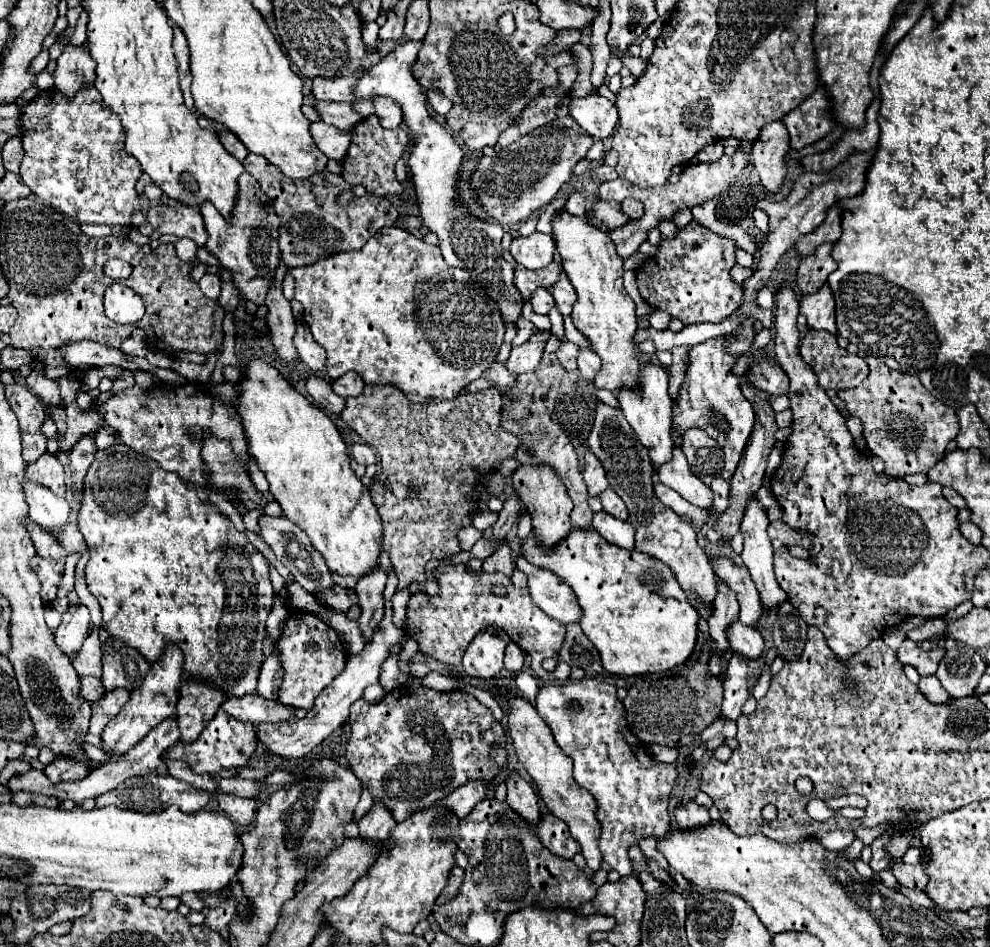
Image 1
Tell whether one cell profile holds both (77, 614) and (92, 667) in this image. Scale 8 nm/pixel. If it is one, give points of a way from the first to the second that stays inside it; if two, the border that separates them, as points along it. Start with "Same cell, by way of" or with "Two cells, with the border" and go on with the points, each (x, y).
Two cells, with the border (72, 659), (80, 651), (80, 648), (83, 646), (84, 640), (86, 640), (89, 634)

